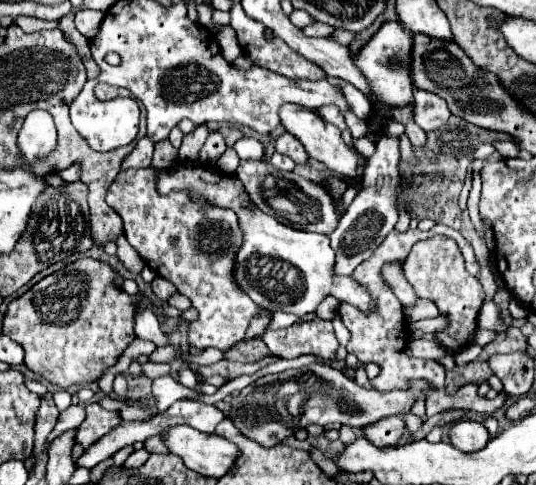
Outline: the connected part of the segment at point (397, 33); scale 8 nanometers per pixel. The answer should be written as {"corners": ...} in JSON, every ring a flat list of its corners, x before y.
{"corners":[[384,21,382,27,368,39,368,43,352,53,354,65,366,77,370,95,368,101,372,103,372,115,368,123,374,123,378,131,384,131,386,121,392,117,392,109,404,109,406,105,414,103,414,81,410,79,410,55,414,47,412,31,402,27,402,21]]}

